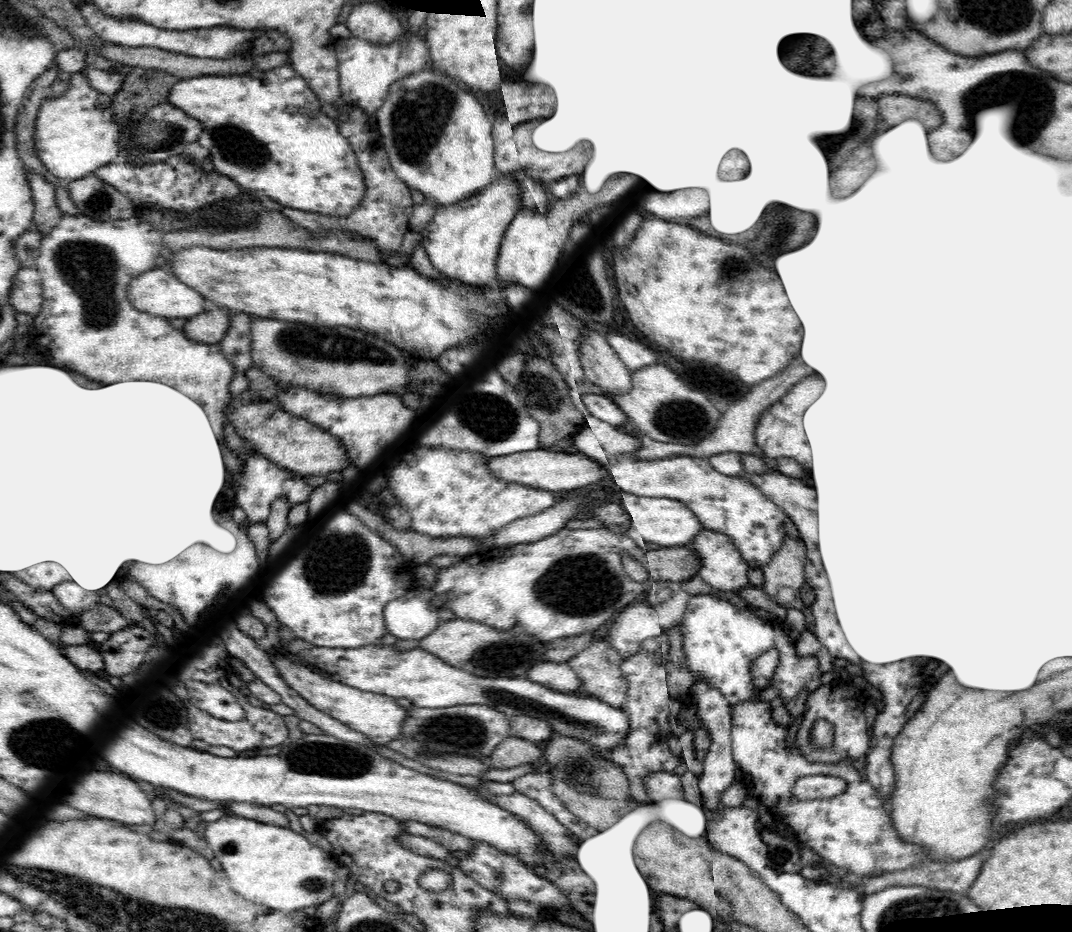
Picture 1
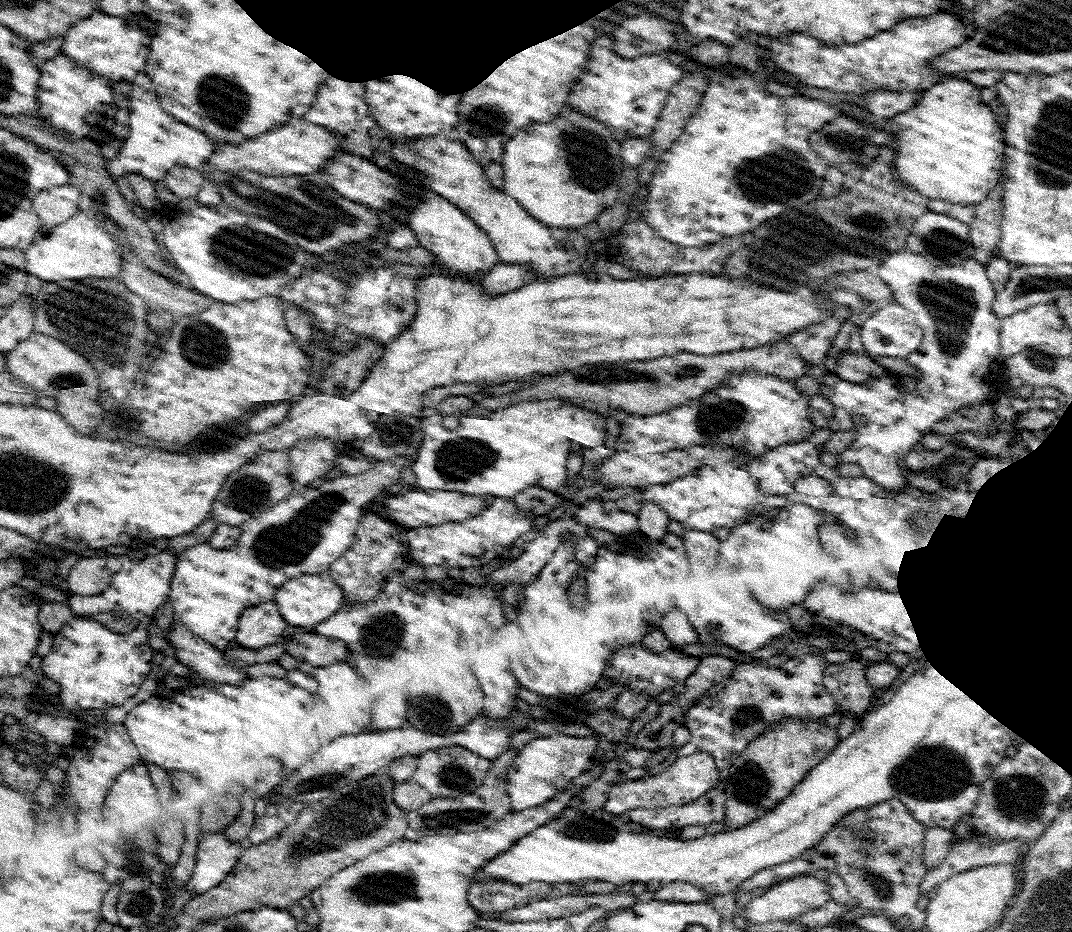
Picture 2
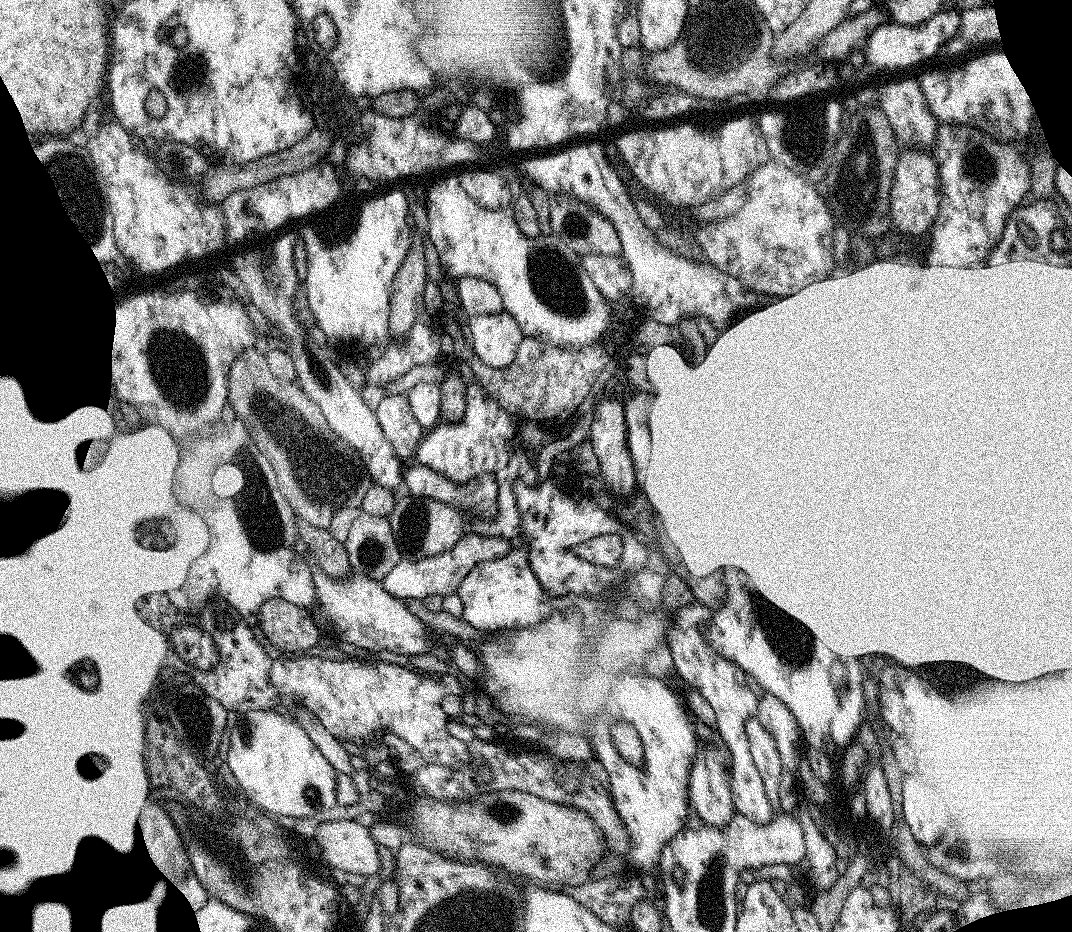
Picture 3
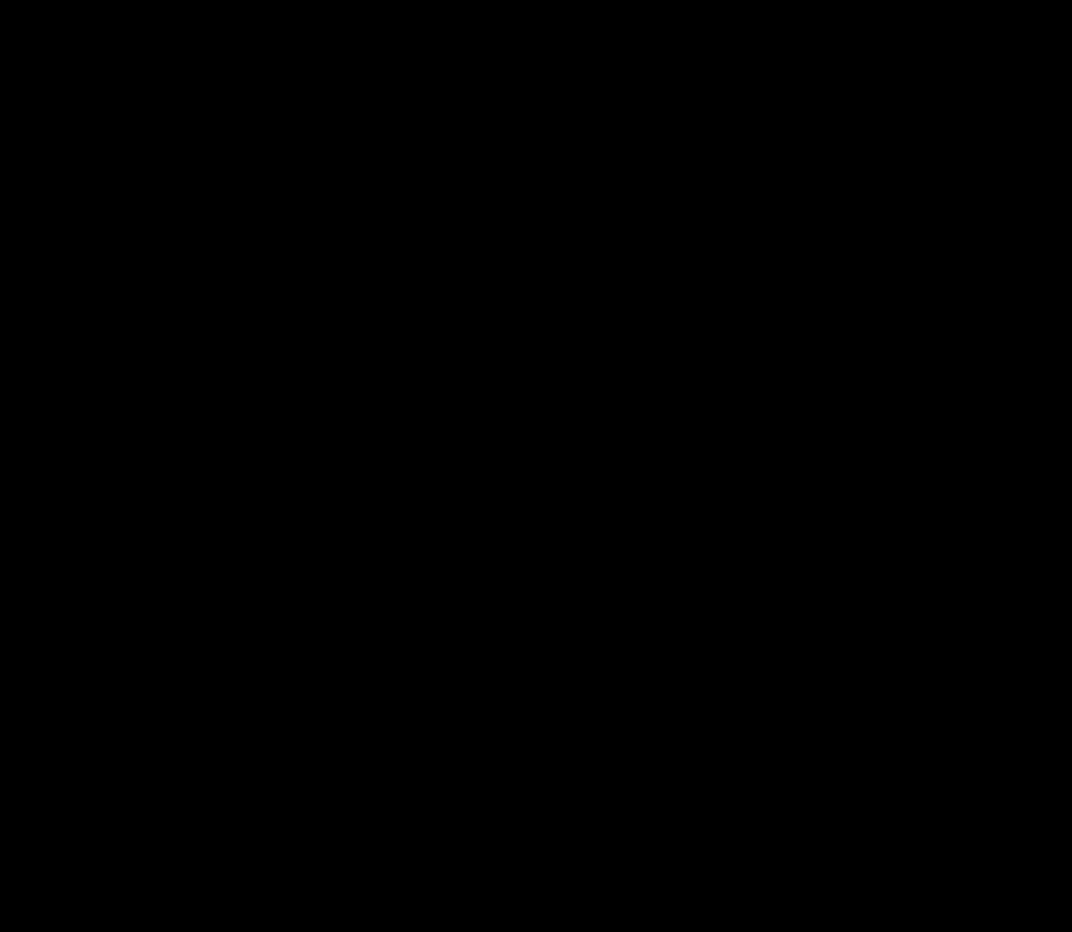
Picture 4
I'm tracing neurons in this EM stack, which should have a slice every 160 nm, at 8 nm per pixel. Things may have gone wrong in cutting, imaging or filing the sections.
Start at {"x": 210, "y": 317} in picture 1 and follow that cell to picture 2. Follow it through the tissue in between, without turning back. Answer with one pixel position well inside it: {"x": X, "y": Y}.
{"x": 853, "y": 367}

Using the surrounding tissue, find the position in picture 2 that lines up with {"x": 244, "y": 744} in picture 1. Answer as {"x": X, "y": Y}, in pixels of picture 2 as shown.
{"x": 671, "y": 817}

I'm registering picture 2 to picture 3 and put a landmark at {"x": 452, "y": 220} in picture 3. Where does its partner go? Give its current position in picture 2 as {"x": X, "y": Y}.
{"x": 205, "y": 621}

